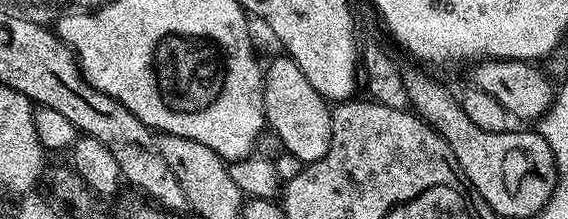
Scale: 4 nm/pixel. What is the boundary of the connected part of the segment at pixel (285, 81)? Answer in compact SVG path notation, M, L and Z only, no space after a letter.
M287 56L273 60L263 67L264 75L264 116L267 125L282 140L287 153L298 156L302 163L316 162L330 144L330 120L332 111L329 99L320 95L306 80L302 68Z

